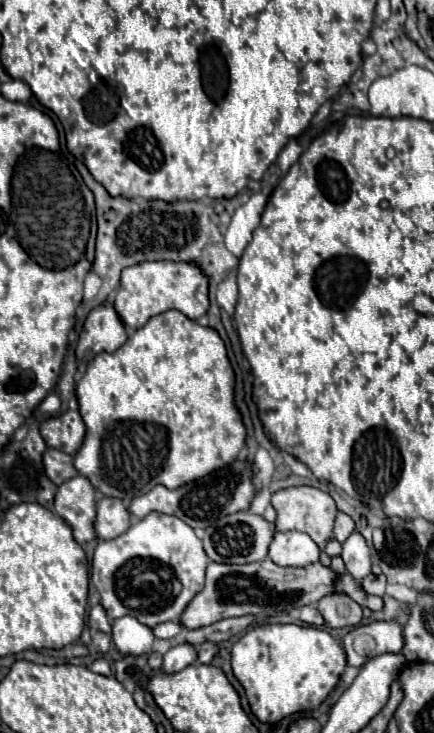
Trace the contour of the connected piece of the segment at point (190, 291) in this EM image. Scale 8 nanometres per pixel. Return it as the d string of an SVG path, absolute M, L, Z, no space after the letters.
M142 262L132 268L124 268L120 290L114 300L122 324L128 330L142 328L152 316L166 310L180 310L190 320L198 320L208 310L208 278L200 268L186 262Z

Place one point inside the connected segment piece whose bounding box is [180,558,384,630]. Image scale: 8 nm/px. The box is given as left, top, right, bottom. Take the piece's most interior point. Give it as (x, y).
(263, 589)

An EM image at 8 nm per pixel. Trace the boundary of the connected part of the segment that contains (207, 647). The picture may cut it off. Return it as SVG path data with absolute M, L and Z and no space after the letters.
M204 642L204 644L200 644L200 646L196 648L196 652L198 652L198 662L210 664L212 658L218 654L218 648L216 648L216 644L212 644L212 642Z

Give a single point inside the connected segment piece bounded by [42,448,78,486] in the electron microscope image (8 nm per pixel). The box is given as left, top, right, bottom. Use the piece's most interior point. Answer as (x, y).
(55, 462)

